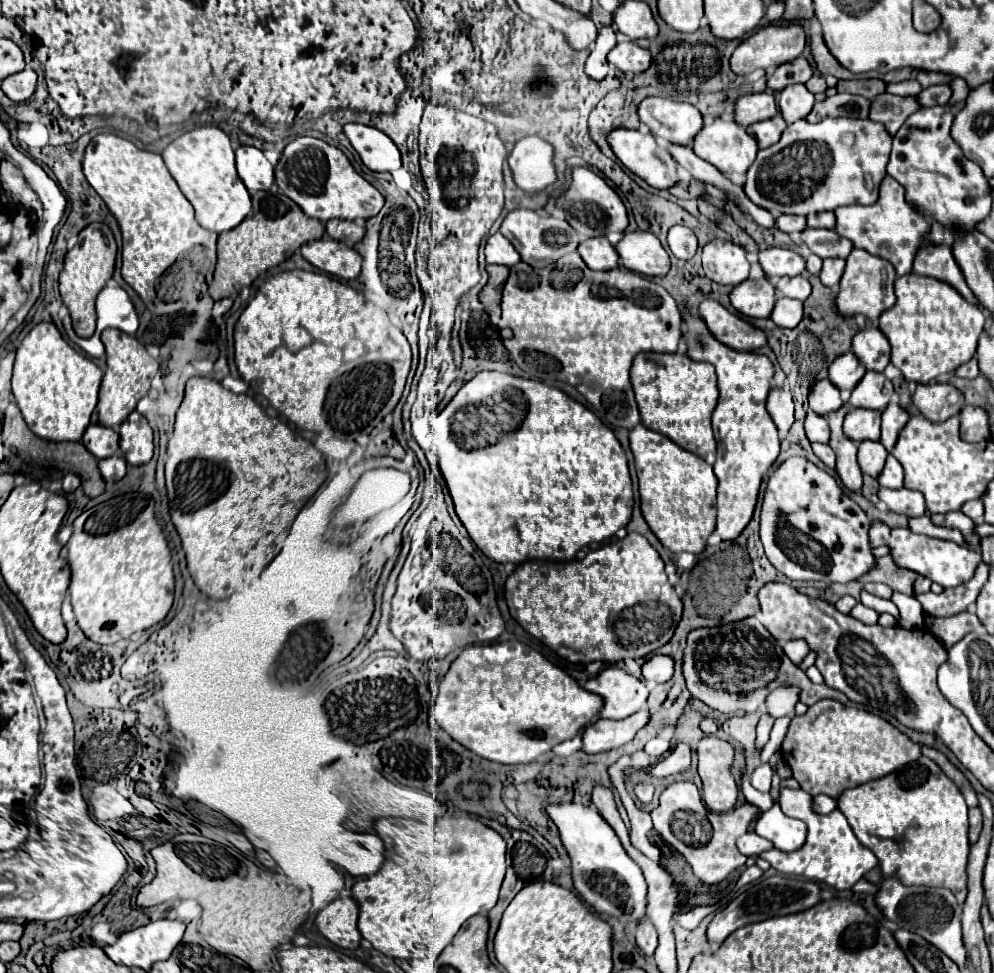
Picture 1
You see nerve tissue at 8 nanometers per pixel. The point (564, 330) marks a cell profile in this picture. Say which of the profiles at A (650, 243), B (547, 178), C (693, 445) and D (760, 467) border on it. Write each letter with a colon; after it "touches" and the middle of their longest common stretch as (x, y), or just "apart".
A: touches (638, 272)
B: apart
C: touches (653, 352)
D: touches (681, 323)

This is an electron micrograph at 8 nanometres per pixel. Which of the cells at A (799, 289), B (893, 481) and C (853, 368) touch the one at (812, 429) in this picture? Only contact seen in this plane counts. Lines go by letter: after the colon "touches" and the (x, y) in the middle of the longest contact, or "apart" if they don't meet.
A: apart
B: apart
C: apart

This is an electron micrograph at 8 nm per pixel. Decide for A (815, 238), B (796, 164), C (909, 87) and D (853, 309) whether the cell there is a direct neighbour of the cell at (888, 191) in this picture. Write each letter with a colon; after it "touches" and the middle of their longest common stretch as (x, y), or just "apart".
A: touches (844, 236)
B: touches (864, 204)
C: apart
D: touches (876, 256)

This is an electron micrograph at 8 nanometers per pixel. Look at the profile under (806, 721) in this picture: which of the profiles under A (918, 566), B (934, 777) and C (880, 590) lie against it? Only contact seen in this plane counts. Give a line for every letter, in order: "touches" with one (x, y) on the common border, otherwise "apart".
A: apart
B: touches (878, 777)
C: apart

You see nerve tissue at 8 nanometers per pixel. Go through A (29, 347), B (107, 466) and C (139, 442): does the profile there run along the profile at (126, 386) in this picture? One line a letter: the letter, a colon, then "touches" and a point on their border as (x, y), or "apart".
A: touches (97, 397)
B: apart
C: touches (126, 418)

